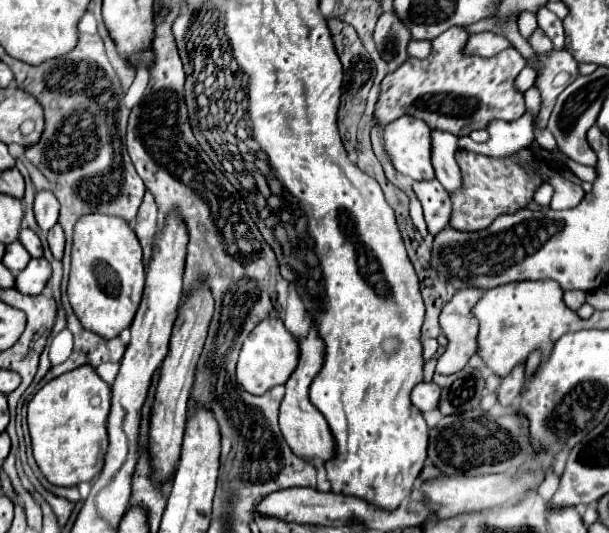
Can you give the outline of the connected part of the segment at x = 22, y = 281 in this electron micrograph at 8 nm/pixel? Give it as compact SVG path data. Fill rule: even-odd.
M32 258L24 270L16 274L16 290L22 294L40 294L50 278L50 264L44 258Z

